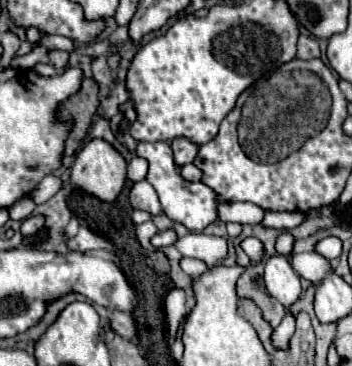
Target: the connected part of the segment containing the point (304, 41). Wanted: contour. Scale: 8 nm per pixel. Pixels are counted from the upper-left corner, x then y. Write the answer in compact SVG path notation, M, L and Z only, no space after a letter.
M301 35L299 45L297 45L297 57L299 59L315 59L319 57L319 43L313 37Z

